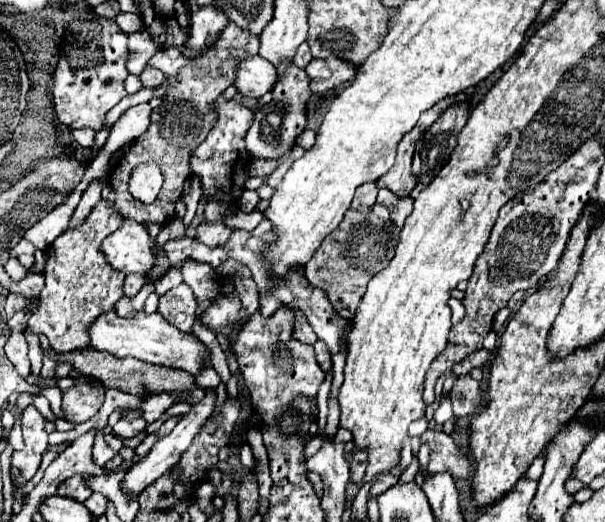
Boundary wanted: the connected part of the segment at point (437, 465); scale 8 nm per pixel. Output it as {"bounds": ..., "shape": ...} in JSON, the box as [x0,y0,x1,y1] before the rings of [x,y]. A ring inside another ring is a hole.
{"bounds":[420,430,472,480],"shape":[[[428,430],[420,436],[420,440],[424,444],[430,446],[430,462],[428,462],[428,468],[426,472],[434,474],[434,472],[446,472],[450,470],[450,474],[458,480],[458,478],[470,478],[472,476],[472,462],[468,460],[468,456],[454,444],[454,440],[446,434],[446,432],[434,432],[434,430]]]}

